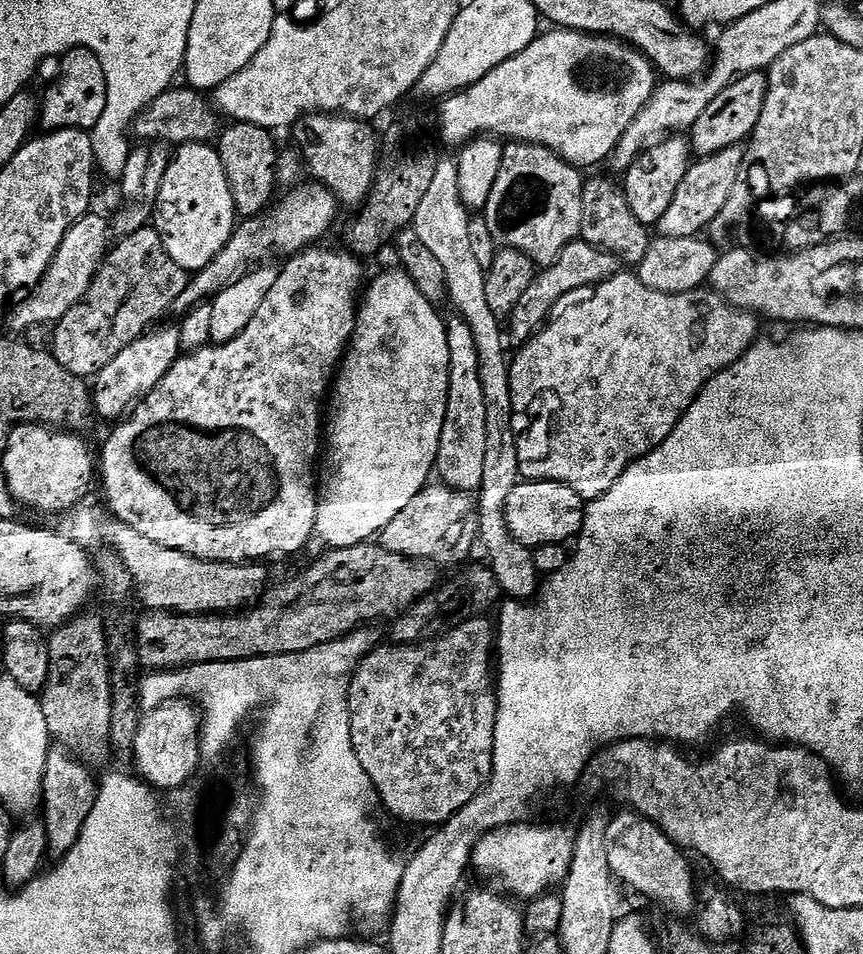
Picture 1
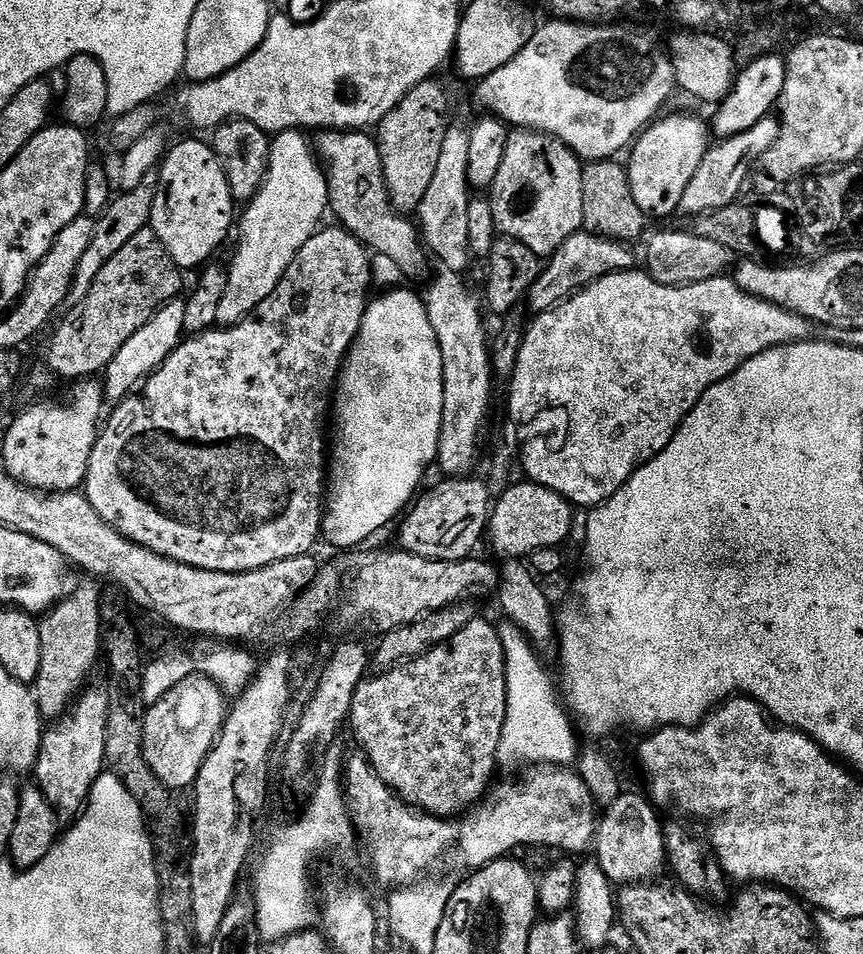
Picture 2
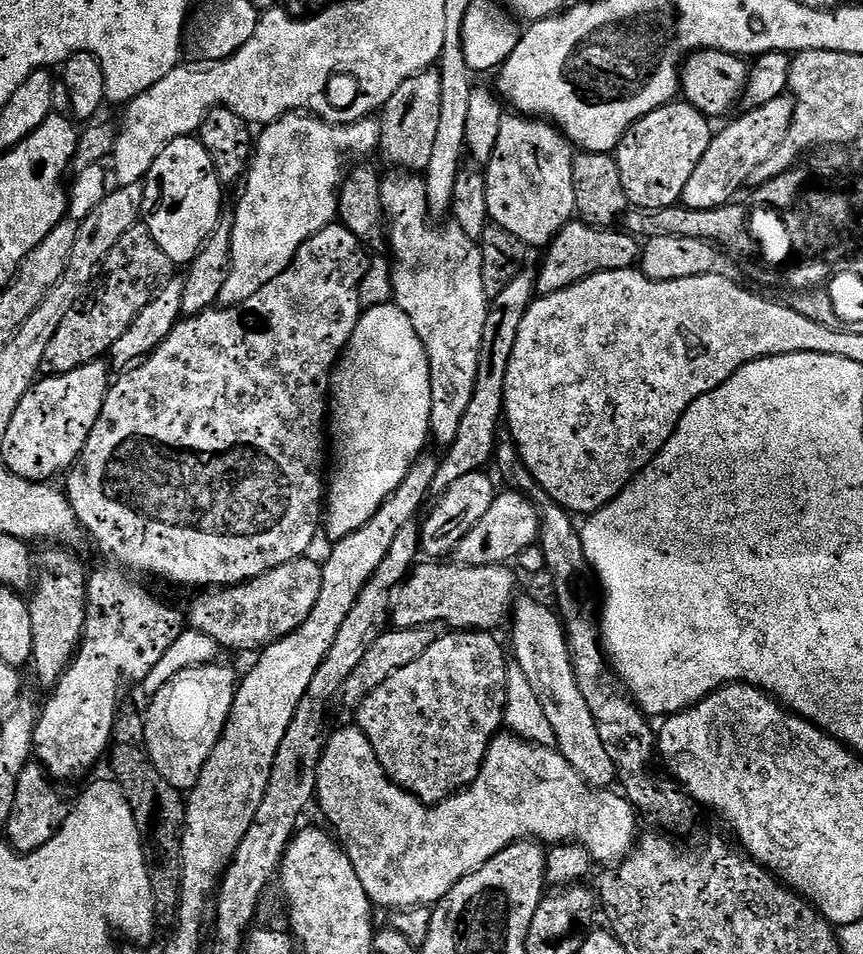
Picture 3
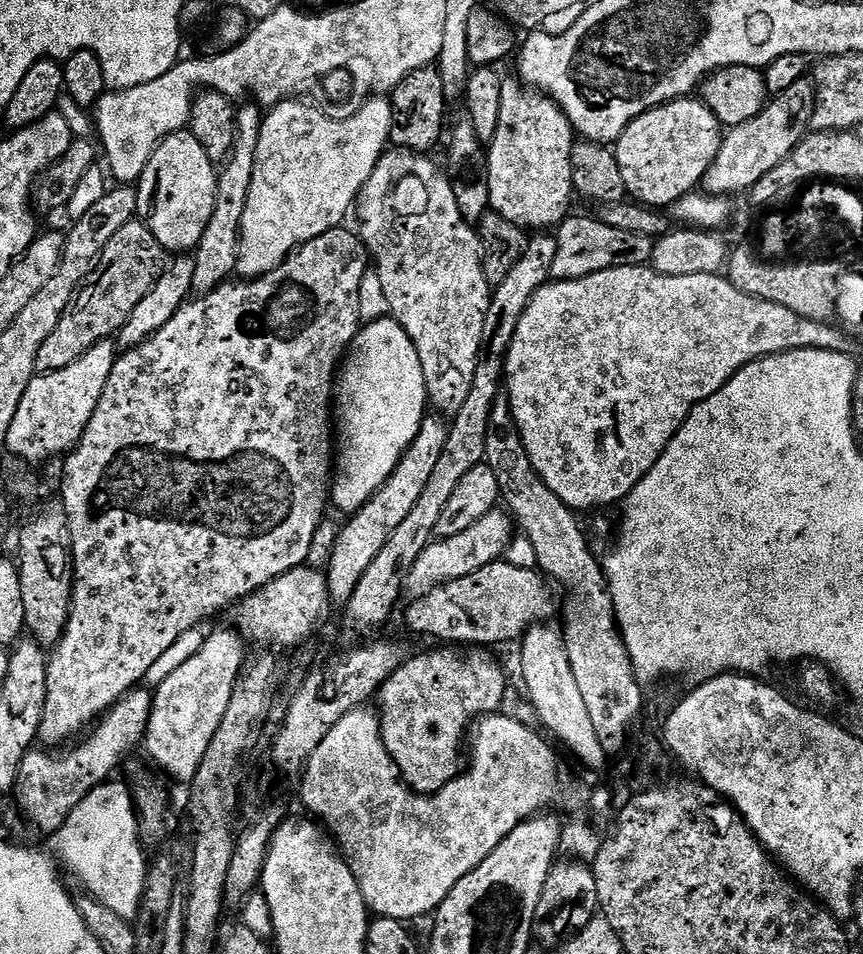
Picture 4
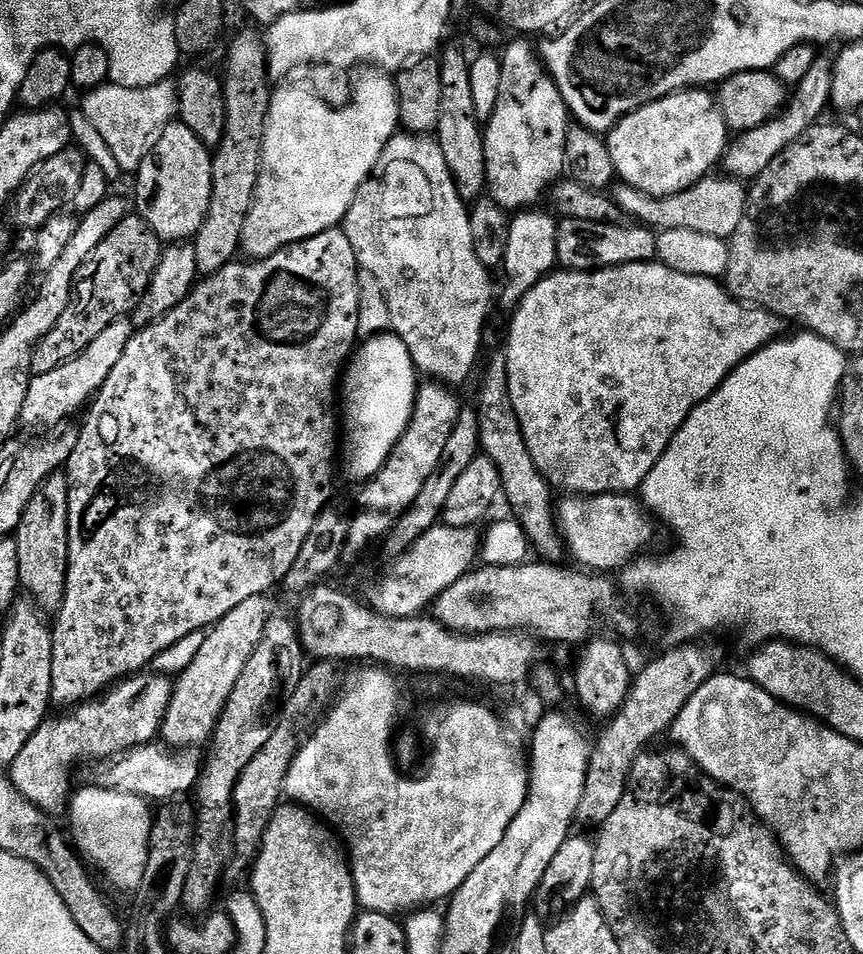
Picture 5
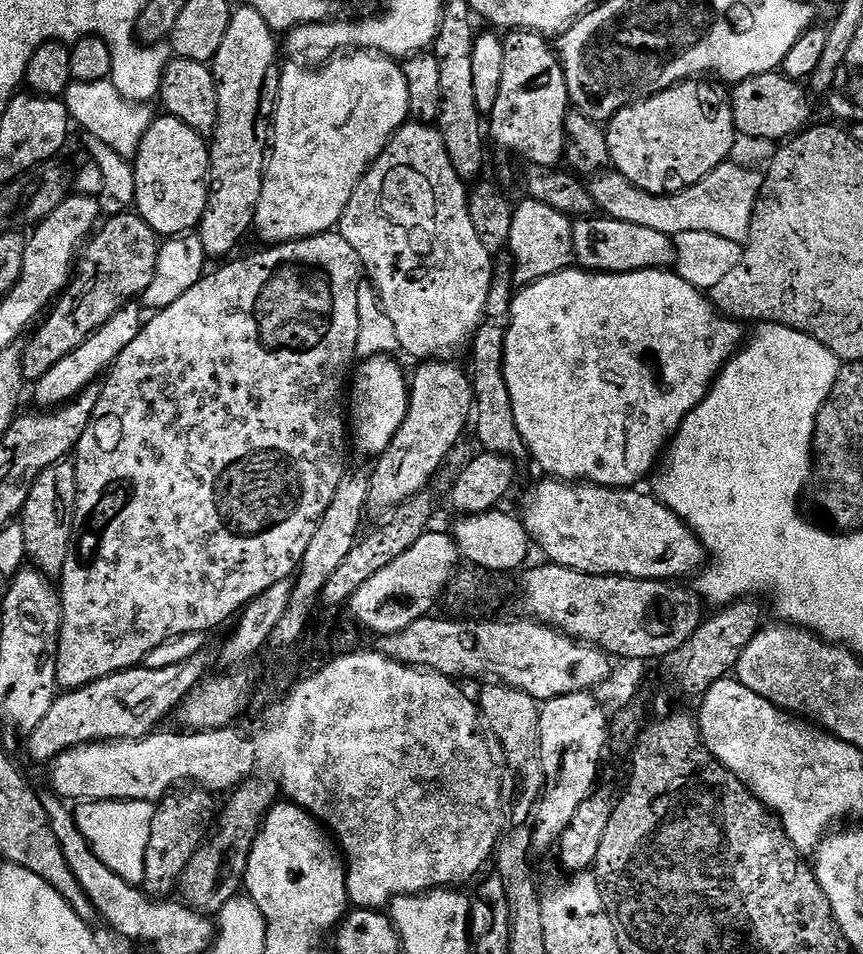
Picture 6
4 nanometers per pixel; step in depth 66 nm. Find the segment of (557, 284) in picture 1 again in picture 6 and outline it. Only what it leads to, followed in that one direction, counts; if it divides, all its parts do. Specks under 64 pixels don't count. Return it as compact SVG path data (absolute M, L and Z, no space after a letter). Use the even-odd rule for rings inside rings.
M580 218L572 226L572 255L581 269L590 272L637 272L671 269L676 263L673 237L658 234L647 226L618 222L607 218Z

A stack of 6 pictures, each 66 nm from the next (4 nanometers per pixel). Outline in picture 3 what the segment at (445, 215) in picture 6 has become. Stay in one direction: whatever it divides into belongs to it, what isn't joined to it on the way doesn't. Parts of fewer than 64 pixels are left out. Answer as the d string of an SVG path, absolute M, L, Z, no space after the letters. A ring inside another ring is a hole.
M396 174L393 180L385 179L383 181L380 193L382 194L382 202L384 203L385 213L390 220L390 244L392 240L392 256L394 261L392 264L392 295L394 302L399 305L400 309L414 322L414 328L420 338L422 344L428 354L430 362L430 378L432 379L432 430L430 433L431 439L436 440L442 446L452 445L454 440L458 438L458 428L462 426L463 415L466 414L466 408L470 406L470 400L474 398L474 384L478 382L478 366L480 365L480 351L482 350L482 334L486 330L486 318L490 307L490 285L484 278L482 270L482 254L477 241L472 240L469 236L462 232L462 226L455 222L449 222L445 228L435 228L431 224L430 213L427 206L427 186L424 184L425 177L420 174Z

